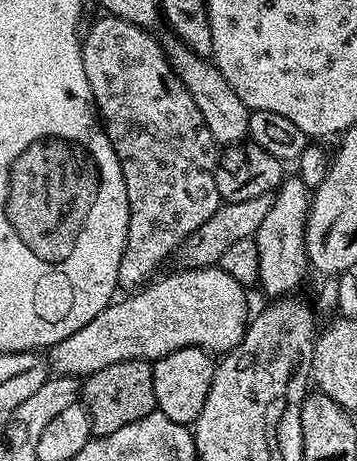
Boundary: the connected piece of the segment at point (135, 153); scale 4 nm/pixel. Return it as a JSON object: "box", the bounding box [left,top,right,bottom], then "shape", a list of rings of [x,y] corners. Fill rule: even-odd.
{"box":[80,16,222,290],"shape":[[[117,16],[101,17],[83,35],[80,64],[86,66],[88,91],[102,121],[104,135],[110,138],[112,151],[118,154],[120,175],[126,186],[128,229],[126,246],[120,249],[118,285],[121,289],[139,290],[160,272],[159,268],[171,256],[173,259],[180,244],[220,208],[222,201],[215,185],[218,145],[210,130],[206,130],[206,122],[202,122],[202,114],[194,106],[190,90],[182,86],[172,69],[165,45],[148,36],[152,34],[147,28],[139,28]]]}

